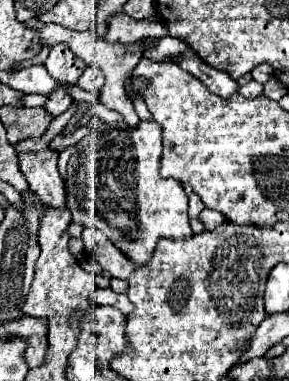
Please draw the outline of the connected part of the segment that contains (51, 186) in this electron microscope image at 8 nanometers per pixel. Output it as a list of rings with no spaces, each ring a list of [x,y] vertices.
[[[45,148],[41,152],[21,152],[19,156],[19,170],[23,172],[27,184],[35,194],[41,198],[43,204],[51,208],[65,206],[65,184],[57,172],[59,156]]]

